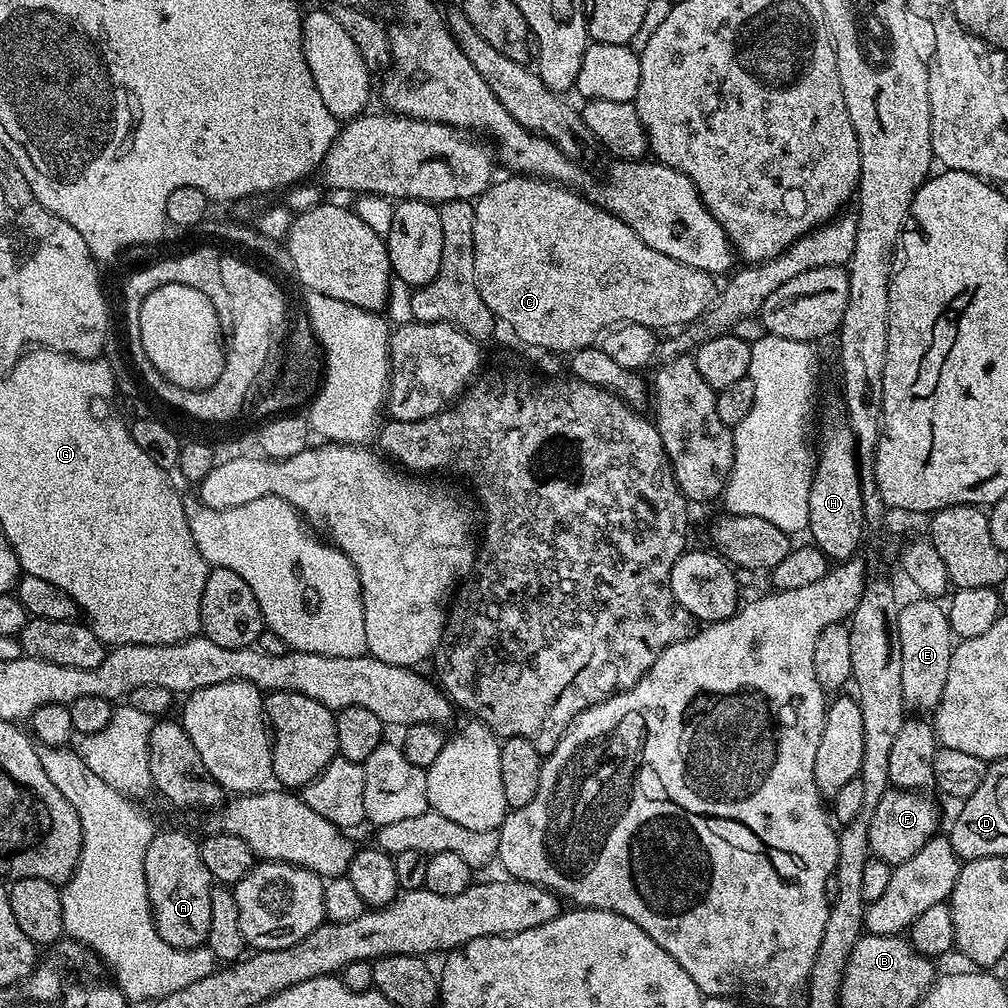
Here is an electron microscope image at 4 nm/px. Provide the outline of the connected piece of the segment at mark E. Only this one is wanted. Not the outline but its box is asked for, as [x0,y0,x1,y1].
[898,598,954,710]

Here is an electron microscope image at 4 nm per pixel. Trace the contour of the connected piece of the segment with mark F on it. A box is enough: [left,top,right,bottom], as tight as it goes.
[870,787,940,866]

